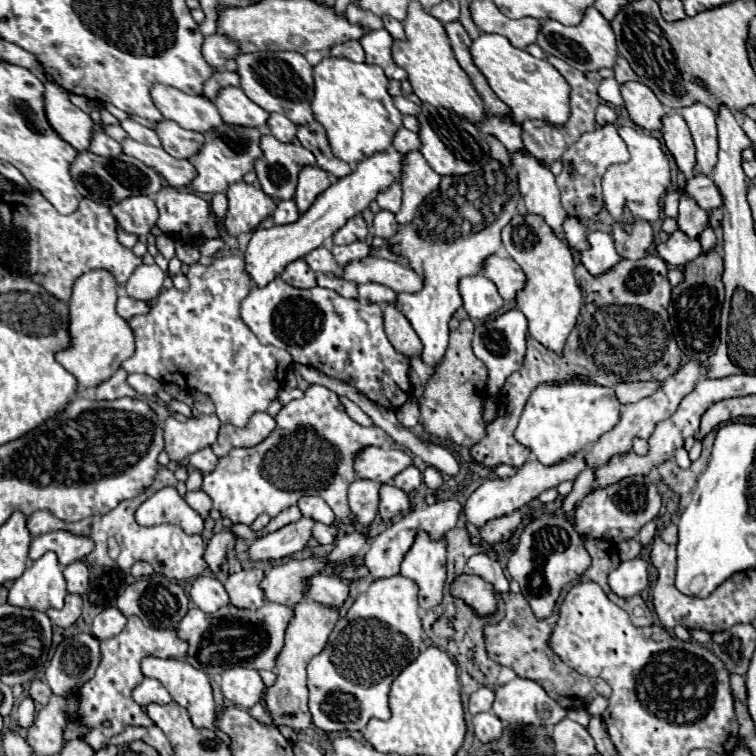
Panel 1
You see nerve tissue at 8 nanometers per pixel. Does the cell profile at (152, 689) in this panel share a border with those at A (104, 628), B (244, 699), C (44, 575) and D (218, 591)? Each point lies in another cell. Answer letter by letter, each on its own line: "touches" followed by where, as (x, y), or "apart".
A: apart
B: apart
C: apart
D: apart

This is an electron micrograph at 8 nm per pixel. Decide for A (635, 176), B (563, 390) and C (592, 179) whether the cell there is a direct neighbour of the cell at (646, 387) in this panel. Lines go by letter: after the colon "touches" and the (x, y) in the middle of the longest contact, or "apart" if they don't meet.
A: apart
B: touches (616, 397)
C: apart

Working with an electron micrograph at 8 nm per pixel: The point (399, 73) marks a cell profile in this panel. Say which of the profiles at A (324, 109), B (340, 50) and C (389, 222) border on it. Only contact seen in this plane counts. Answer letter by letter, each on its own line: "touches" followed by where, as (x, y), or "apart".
A: touches (381, 68)
B: touches (363, 50)
C: apart

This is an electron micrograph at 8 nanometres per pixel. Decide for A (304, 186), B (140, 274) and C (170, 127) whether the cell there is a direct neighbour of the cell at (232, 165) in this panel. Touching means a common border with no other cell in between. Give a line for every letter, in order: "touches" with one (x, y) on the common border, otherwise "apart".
A: apart
B: apart
C: touches (201, 146)

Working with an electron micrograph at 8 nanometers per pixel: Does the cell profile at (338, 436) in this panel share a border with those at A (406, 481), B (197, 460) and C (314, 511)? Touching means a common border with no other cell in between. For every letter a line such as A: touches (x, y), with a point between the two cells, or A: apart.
A: apart
B: touches (213, 468)
C: touches (323, 499)

